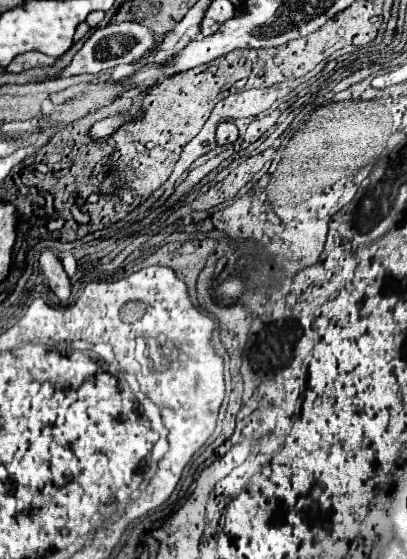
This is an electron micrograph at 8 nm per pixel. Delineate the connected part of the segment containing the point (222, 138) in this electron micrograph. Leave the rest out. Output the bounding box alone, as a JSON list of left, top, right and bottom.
[217,122,237,146]

